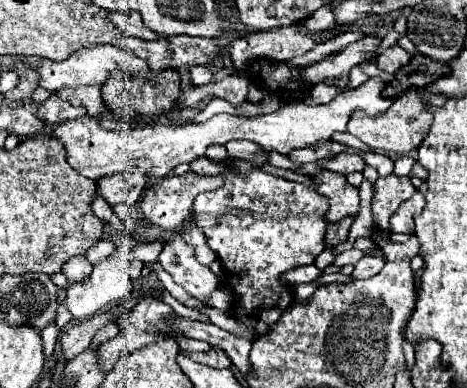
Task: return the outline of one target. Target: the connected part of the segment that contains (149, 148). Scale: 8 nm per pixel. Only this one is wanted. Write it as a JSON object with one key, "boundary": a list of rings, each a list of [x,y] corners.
{"boundary":[[[372,77],[364,85],[352,91],[344,91],[336,95],[328,105],[304,105],[304,103],[288,103],[282,105],[276,113],[260,115],[260,117],[240,117],[230,113],[220,113],[210,117],[204,123],[188,123],[188,125],[162,125],[150,123],[144,127],[128,129],[128,131],[106,131],[98,125],[98,117],[78,117],[66,123],[60,123],[52,137],[58,139],[68,153],[68,163],[80,175],[90,177],[94,181],[122,173],[128,169],[140,169],[149,177],[162,178],[170,174],[177,165],[190,163],[204,155],[210,145],[226,145],[232,139],[248,139],[252,143],[262,145],[264,149],[278,151],[288,155],[292,149],[302,149],[308,145],[316,145],[320,139],[330,139],[334,131],[346,131],[346,123],[356,109],[366,111],[368,115],[384,113],[390,107],[392,99],[382,97],[382,79]]]}

